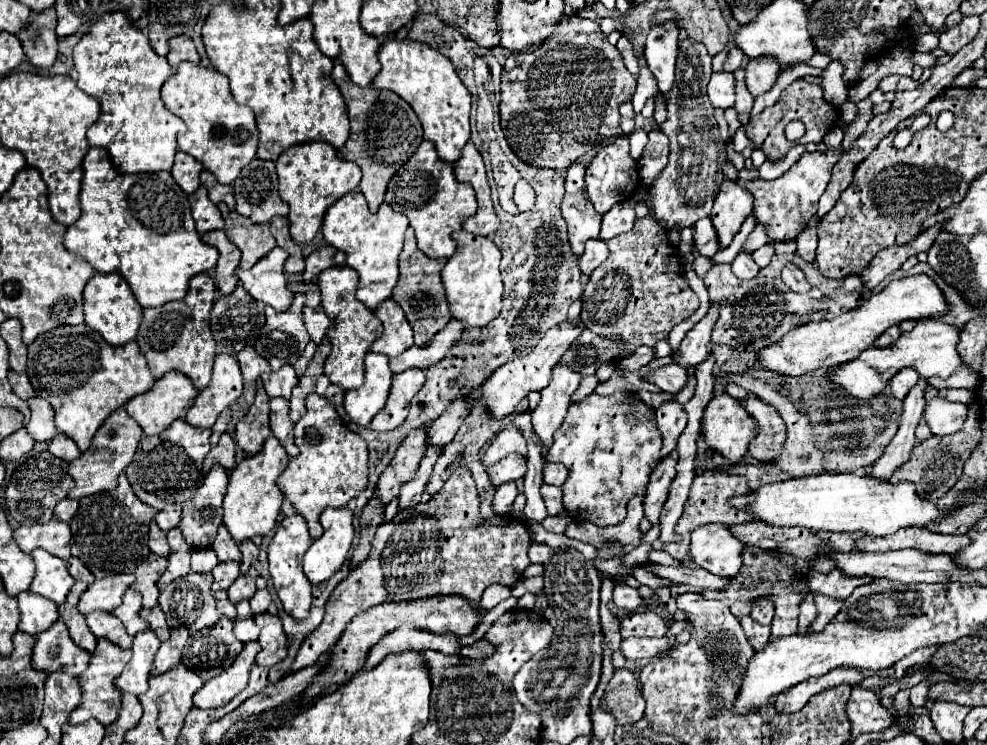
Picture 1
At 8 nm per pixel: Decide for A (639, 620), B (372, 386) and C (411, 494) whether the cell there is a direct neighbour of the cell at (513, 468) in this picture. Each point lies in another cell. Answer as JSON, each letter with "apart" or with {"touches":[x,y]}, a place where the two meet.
{"A":"apart","B":"apart","C":"apart"}

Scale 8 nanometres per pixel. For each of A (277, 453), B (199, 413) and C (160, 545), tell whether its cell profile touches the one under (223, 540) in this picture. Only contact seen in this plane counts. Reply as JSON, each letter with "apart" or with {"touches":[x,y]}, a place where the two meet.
{"A":{"touches":[229,532]},"B":"apart","C":"apart"}

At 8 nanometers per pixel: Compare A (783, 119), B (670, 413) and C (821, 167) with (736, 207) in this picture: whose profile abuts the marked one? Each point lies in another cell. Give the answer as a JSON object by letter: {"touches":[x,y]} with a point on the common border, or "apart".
{"A":"apart","B":"apart","C":{"touches":[749,194]}}

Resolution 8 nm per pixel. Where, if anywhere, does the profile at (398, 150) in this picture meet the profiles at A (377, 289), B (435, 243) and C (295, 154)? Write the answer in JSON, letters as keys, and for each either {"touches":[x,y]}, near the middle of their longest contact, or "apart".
{"A":{"touches":[367,202]},"B":{"touches":[400,167]},"C":{"touches":[353,162]}}

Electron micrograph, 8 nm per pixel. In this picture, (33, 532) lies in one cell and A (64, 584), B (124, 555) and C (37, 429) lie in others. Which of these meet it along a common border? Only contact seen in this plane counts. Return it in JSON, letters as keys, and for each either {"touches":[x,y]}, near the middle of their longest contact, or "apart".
{"A":{"touches":[49,552]},"B":{"touches":[70,539]},"C":"apart"}

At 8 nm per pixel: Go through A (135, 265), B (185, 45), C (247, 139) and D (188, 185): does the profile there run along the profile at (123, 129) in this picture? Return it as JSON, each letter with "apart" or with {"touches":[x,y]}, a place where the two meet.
{"A":{"touches":[123,171]},"B":{"touches":[169,64]},"C":{"touches":[164,102]},"D":{"touches":[173,160]}}

